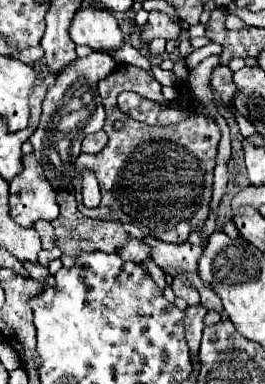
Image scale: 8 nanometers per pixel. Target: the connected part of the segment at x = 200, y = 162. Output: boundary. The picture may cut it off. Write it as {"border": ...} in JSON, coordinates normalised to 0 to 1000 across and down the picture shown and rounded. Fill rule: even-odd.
{"border":[[[449,167],[434,172],[434,182],[419,188],[419,198],[404,198],[396,208],[374,214],[374,245],[389,260],[389,276],[404,286],[404,313],[396,313],[396,344],[411,354],[411,375],[358,406],[298,406],[283,417],[283,438],[291,438],[291,458],[275,469],[283,484],[283,516],[291,516],[291,542],[306,557],[336,563],[336,568],[374,568],[374,573],[434,573],[434,578],[464,578],[464,583],[502,583],[525,599],[540,599],[547,615],[577,615],[592,625],[615,630],[645,630],[645,635],[691,635],[706,630],[713,609],[736,599],[766,594],[766,578],[781,573],[789,557],[789,526],[796,526],[796,495],[804,495],[804,438],[811,438],[811,411],[819,411],[819,375],[826,375],[826,333],[804,313],[789,313],[766,297],[736,297],[721,292],[721,302],[706,302],[706,313],[691,313],[683,323],[645,323],[645,328],[555,328],[532,323],[502,307],[487,307],[479,297],[464,297],[442,281],[442,250],[449,240],[517,240],[547,255],[570,255],[600,271],[623,266],[615,245],[608,245],[608,219],[577,203],[577,193],[562,182],[517,177],[517,172],[487,172],[487,167]],[[457,313],[464,333],[434,339],[426,318]],[[336,438],[358,448],[366,469],[374,469],[374,490],[381,490],[381,531],[351,547],[321,542],[306,526],[306,443]]]}

